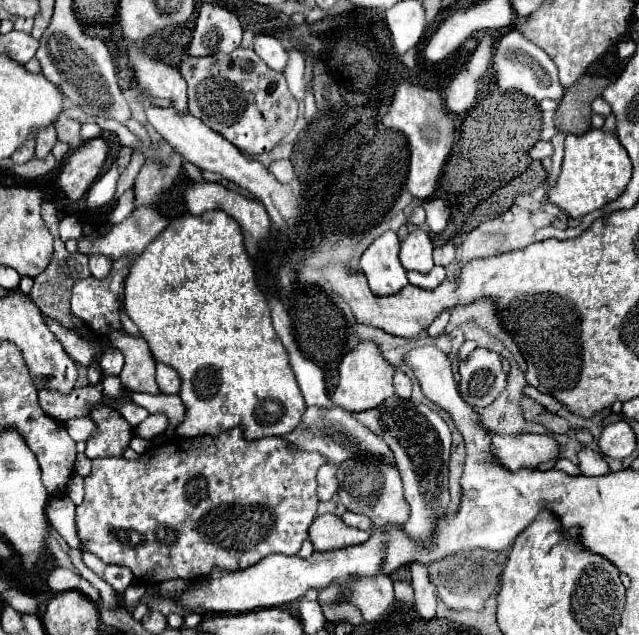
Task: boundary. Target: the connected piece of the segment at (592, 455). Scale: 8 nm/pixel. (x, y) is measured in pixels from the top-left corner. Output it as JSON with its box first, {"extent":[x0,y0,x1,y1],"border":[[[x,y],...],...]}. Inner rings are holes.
{"extent":[579,447,609,475],"border":[[[583,447],[579,453],[579,467],[583,471],[583,475],[603,475],[603,473],[609,473],[609,467],[607,463],[603,461],[603,457],[599,453],[595,453],[593,449],[587,449]]]}

